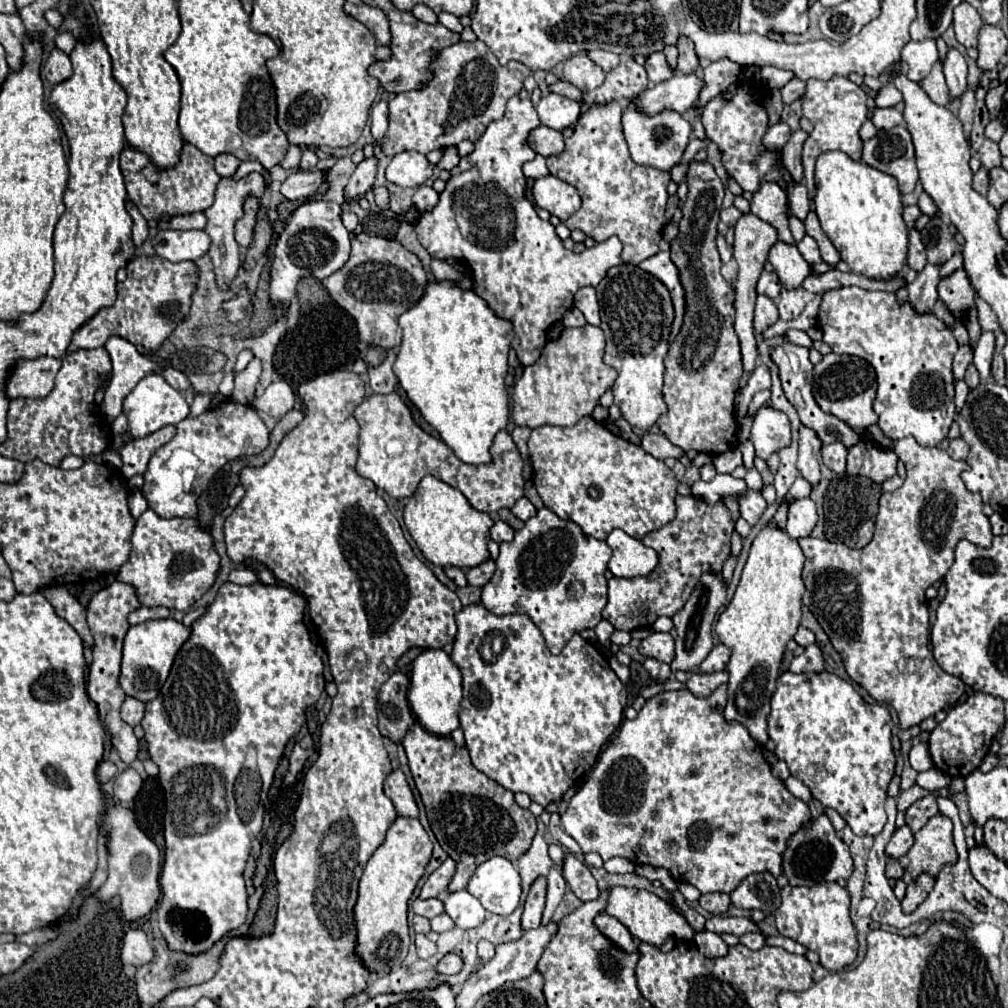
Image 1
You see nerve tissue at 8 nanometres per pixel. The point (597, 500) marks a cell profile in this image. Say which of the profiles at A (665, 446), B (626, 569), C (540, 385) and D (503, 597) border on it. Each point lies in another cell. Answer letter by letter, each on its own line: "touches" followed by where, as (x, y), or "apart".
A: touches (650, 453)
B: touches (623, 531)
C: touches (562, 426)
D: touches (574, 523)

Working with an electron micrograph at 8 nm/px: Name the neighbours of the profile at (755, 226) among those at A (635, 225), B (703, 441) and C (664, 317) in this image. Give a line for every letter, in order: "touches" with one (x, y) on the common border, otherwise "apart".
A: apart
B: touches (737, 336)
C: apart

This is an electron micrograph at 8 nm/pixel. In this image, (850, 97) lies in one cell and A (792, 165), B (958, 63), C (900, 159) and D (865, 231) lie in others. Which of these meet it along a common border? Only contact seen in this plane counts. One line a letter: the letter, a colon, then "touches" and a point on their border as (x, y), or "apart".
A: touches (801, 158)
B: apart
C: touches (861, 150)
D: touches (820, 155)

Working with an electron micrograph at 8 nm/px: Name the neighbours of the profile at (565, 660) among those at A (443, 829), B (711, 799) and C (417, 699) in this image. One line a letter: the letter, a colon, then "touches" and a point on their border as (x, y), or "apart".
A: touches (485, 773)
B: touches (601, 751)
C: touches (461, 688)

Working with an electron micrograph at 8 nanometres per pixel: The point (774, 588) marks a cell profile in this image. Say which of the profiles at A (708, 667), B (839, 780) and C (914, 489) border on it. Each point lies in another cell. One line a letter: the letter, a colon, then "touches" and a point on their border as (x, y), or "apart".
A: touches (729, 655)
B: touches (770, 706)
C: touches (802, 570)

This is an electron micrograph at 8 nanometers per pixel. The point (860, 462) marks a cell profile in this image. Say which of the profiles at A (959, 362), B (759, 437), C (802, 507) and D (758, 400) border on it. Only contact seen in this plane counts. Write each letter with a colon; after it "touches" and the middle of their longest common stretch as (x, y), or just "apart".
A: apart
B: apart
C: apart
D: apart

